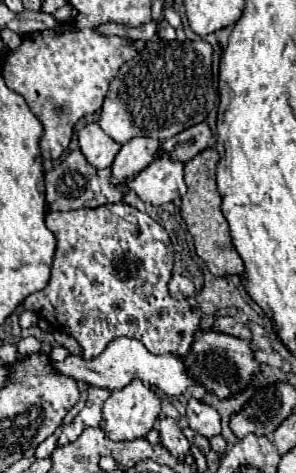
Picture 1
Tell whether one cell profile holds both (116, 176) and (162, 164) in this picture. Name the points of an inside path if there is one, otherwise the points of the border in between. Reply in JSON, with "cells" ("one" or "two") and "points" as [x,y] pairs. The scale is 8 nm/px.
{"cells":"two","points":[[127,182],[136,177],[142,170],[145,170],[154,160],[156,152],[161,149]]}

